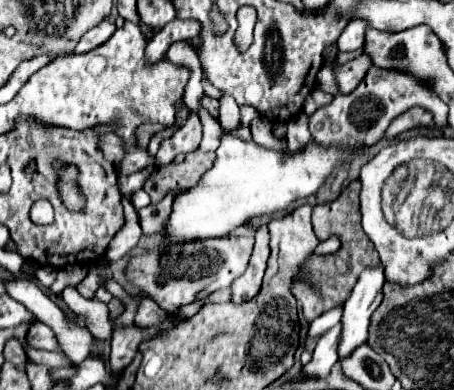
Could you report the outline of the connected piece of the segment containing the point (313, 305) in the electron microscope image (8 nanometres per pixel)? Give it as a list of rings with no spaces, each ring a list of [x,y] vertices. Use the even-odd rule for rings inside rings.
[[[353,180],[351,186],[347,186],[343,190],[343,194],[347,196],[339,196],[339,198],[345,198],[345,200],[335,200],[335,202],[327,202],[327,204],[317,204],[315,208],[323,208],[323,212],[327,212],[327,224],[339,224],[341,228],[341,248],[333,254],[327,254],[327,256],[311,256],[303,268],[313,272],[313,282],[311,286],[305,284],[305,282],[299,282],[299,284],[293,284],[293,294],[295,298],[303,304],[303,314],[307,318],[307,322],[315,320],[317,316],[321,316],[323,312],[335,308],[335,306],[341,306],[345,304],[345,300],[349,298],[349,292],[353,290],[353,284],[357,284],[357,278],[359,274],[369,268],[369,266],[377,266],[379,264],[379,256],[373,248],[373,244],[369,242],[369,238],[365,236],[363,228],[361,228],[361,214],[355,206],[355,210],[351,208],[351,196],[359,196],[361,192],[361,182],[359,180]],[[355,272],[357,272],[357,278],[355,278]]]

